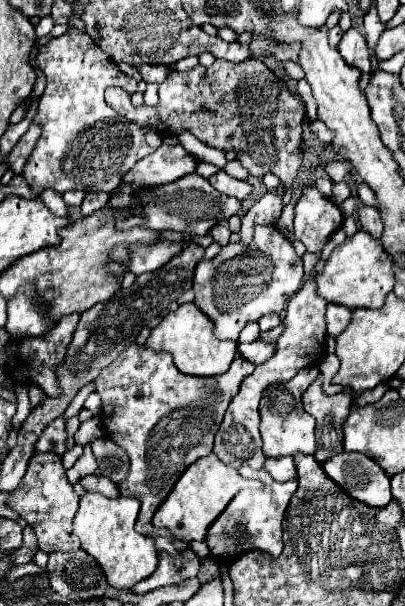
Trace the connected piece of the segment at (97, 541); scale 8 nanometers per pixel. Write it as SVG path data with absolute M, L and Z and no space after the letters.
M86 492L80 498L80 508L74 518L74 534L80 538L82 548L102 566L108 584L114 588L132 588L136 582L150 576L158 566L154 540L134 530L138 508L140 504L134 498L106 498Z

